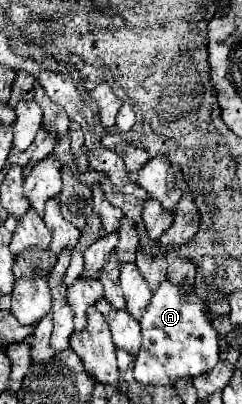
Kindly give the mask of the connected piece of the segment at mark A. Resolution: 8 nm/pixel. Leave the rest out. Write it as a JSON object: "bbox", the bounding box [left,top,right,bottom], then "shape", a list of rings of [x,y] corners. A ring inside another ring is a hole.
{"bbox":[133,282,219,388],"shape":[[[161,282],[151,296],[139,324],[143,344],[135,358],[133,376],[145,388],[159,384],[175,384],[179,378],[193,378],[205,374],[219,362],[217,330],[211,324],[205,304],[199,304],[199,296],[193,290],[185,290],[183,282]]]}

